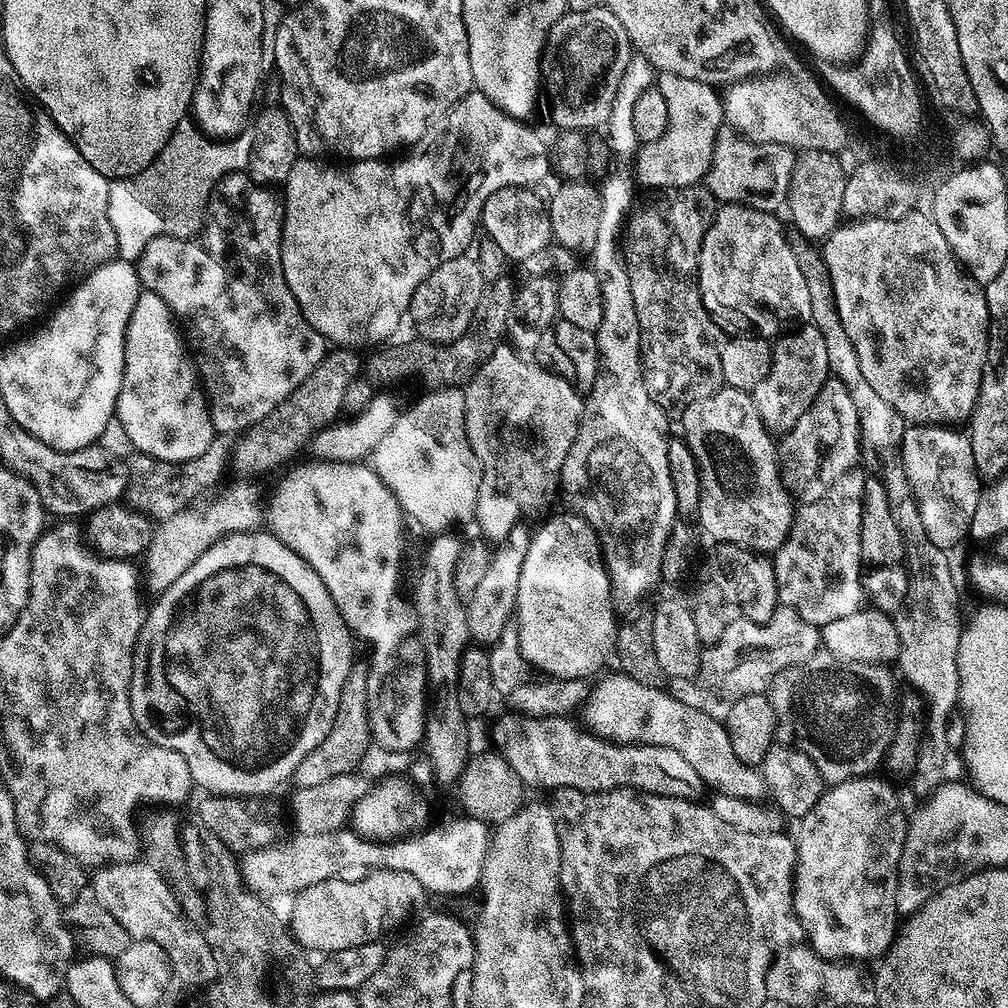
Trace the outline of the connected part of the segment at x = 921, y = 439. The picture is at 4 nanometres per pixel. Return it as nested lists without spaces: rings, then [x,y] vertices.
[[[908,426],[904,429],[900,453],[906,478],[918,504],[918,514],[922,514],[922,526],[926,526],[926,534],[930,534],[930,542],[939,548],[952,550],[964,535],[969,535],[982,491],[982,477],[976,471],[974,458],[960,460],[960,468],[956,468],[956,464],[952,464],[952,468],[944,468],[944,476],[940,476],[940,464],[936,464],[932,444],[936,444],[936,432],[913,432]]]

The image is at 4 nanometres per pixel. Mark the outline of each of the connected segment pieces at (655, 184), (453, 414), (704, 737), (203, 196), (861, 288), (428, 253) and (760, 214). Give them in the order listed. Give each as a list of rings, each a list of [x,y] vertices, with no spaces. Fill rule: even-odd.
[[[669,72],[659,73],[658,86],[662,90],[662,98],[666,100],[668,125],[658,139],[641,147],[640,168],[652,190],[699,185],[712,161],[716,134],[725,123],[721,97],[713,85]]]
[[[463,387],[438,388],[424,395],[428,396],[422,397],[409,412],[401,411],[397,415],[382,442],[378,442],[370,464],[376,469],[378,478],[382,478],[384,485],[396,495],[401,509],[410,508],[428,533],[448,534],[455,529],[452,528],[455,524],[475,521],[482,465],[466,438]]]
[[[619,670],[603,676],[595,681],[596,685],[591,685],[582,705],[582,724],[592,735],[600,736],[603,740],[613,740],[616,744],[666,746],[669,750],[682,754],[682,758],[686,758],[686,762],[694,766],[700,781],[713,788],[713,793],[757,802],[765,799],[766,789],[759,771],[753,765],[742,762],[738,754],[734,754],[727,727],[721,721],[710,718],[703,707],[695,703],[687,704],[686,701],[663,692],[655,683],[638,680]]]
[[[191,119],[183,120],[150,166],[146,166],[133,176],[113,179],[108,185],[108,213],[110,226],[114,226],[117,257],[129,262],[139,260],[142,250],[146,250],[146,242],[158,236],[177,236],[183,240],[195,237],[206,219],[208,200],[212,196],[212,191],[216,189],[216,183],[232,172],[247,169],[251,153],[251,135],[241,134],[227,142],[215,142],[200,132]]]
[[[913,210],[902,218],[893,220],[883,218],[858,220],[837,226],[823,241],[822,255],[826,270],[830,274],[838,318],[846,330],[846,338],[850,338],[850,342],[854,346],[854,354],[858,354],[858,366],[862,370],[862,378],[866,378],[866,382],[870,382],[874,394],[878,394],[883,400],[890,402],[890,406],[894,406],[897,414],[909,425],[960,426],[971,417],[974,406],[978,402],[978,390],[982,382],[982,370],[988,349],[986,298],[982,285],[965,272],[963,264],[950,250],[946,237],[942,235],[942,230],[938,230],[931,215],[927,211],[920,211]]]
[[[475,90],[469,92],[468,95],[461,98],[460,101],[448,111],[448,115],[443,117],[442,122],[437,123],[435,127],[429,131],[428,135],[420,141],[419,144],[411,145],[409,152],[412,153],[410,153],[409,156],[405,158],[405,160],[398,161],[397,164],[393,166],[393,168],[387,164],[389,161],[384,158],[378,160],[358,160],[349,163],[347,165],[349,168],[327,168],[327,166],[324,165],[327,163],[321,162],[319,159],[297,158],[297,160],[294,162],[294,166],[290,166],[290,174],[285,178],[282,185],[282,203],[284,205],[284,233],[280,239],[280,257],[282,258],[282,270],[286,274],[286,282],[294,294],[294,298],[298,302],[298,306],[306,318],[306,322],[310,322],[310,326],[314,326],[314,330],[318,330],[318,334],[322,334],[325,338],[325,341],[332,343],[333,340],[333,345],[343,346],[349,350],[360,350],[360,347],[362,347],[363,344],[376,344],[372,346],[380,346],[385,342],[388,342],[383,342],[383,340],[390,339],[391,336],[399,330],[400,319],[405,319],[410,302],[414,298],[414,290],[416,287],[419,286],[422,282],[426,282],[426,278],[430,278],[430,274],[434,274],[434,270],[438,270],[438,266],[442,266],[442,262],[450,262],[450,258],[465,255],[467,248],[464,247],[466,247],[468,243],[471,245],[473,243],[474,237],[477,235],[478,225],[480,224],[480,212],[484,208],[486,198],[490,198],[490,194],[494,194],[494,190],[502,190],[503,188],[507,188],[509,186],[514,188],[527,188],[529,186],[536,186],[536,183],[539,182],[544,172],[544,166],[546,164],[546,152],[544,150],[543,142],[540,141],[539,134],[536,132],[531,132],[525,123],[516,121],[512,116],[505,115],[505,113],[501,111],[500,108],[494,106],[494,104],[490,102],[490,100],[484,95],[482,95],[481,92],[477,92]]]
[[[721,203],[717,207],[715,218],[713,218],[706,230],[706,238],[702,238],[702,250],[700,251],[700,261],[696,271],[697,276],[700,277],[700,297],[706,306],[706,310],[712,315],[712,321],[720,327],[721,333],[727,334],[729,337],[755,334],[765,338],[776,338],[783,333],[791,332],[803,325],[812,323],[810,290],[806,287],[806,278],[803,277],[802,270],[798,267],[798,260],[794,258],[792,243],[789,237],[784,237],[784,230],[776,220],[779,219],[773,213],[754,210],[745,204]]]

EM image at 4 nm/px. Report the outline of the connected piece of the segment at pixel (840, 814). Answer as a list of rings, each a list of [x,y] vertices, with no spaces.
[[[869,774],[866,776],[859,776],[853,780],[843,780],[840,784],[834,784],[825,787],[824,793],[818,798],[818,802],[814,802],[814,810],[810,810],[810,814],[799,817],[798,824],[800,824],[800,833],[795,833],[794,839],[796,841],[796,870],[794,873],[794,879],[792,882],[792,910],[796,913],[798,919],[800,919],[800,925],[804,931],[805,936],[808,937],[808,942],[811,944],[812,949],[819,956],[823,956],[825,960],[833,962],[856,962],[852,960],[872,960],[875,961],[877,958],[884,955],[888,951],[889,946],[892,944],[892,939],[896,937],[898,931],[898,913],[896,910],[896,887],[898,886],[898,862],[900,861],[900,855],[902,854],[902,846],[904,845],[904,839],[906,838],[906,830],[908,829],[908,816],[906,815],[906,808],[900,805],[900,796],[887,784],[884,780],[879,780],[879,775]]]

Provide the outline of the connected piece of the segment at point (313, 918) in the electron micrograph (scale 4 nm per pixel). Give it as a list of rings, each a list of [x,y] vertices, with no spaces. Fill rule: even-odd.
[[[372,869],[361,879],[335,877],[312,883],[295,893],[290,931],[305,951],[319,954],[349,949],[377,941],[383,928],[388,930],[420,909],[428,893],[414,874],[406,871]]]

